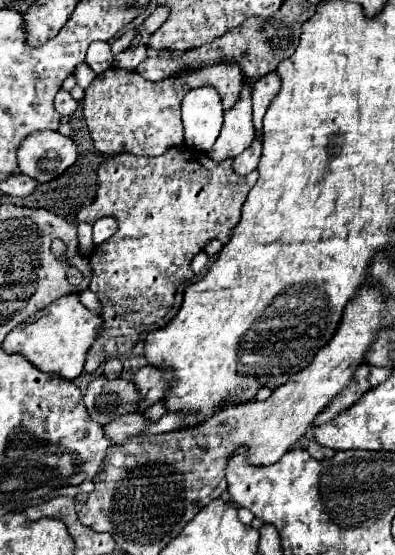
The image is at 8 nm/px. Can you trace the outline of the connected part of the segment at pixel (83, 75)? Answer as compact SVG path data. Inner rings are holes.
M82 63L82 65L78 65L78 67L76 67L74 77L78 79L78 85L80 85L82 89L86 89L86 87L92 83L92 79L96 77L96 73L88 67L88 63Z

